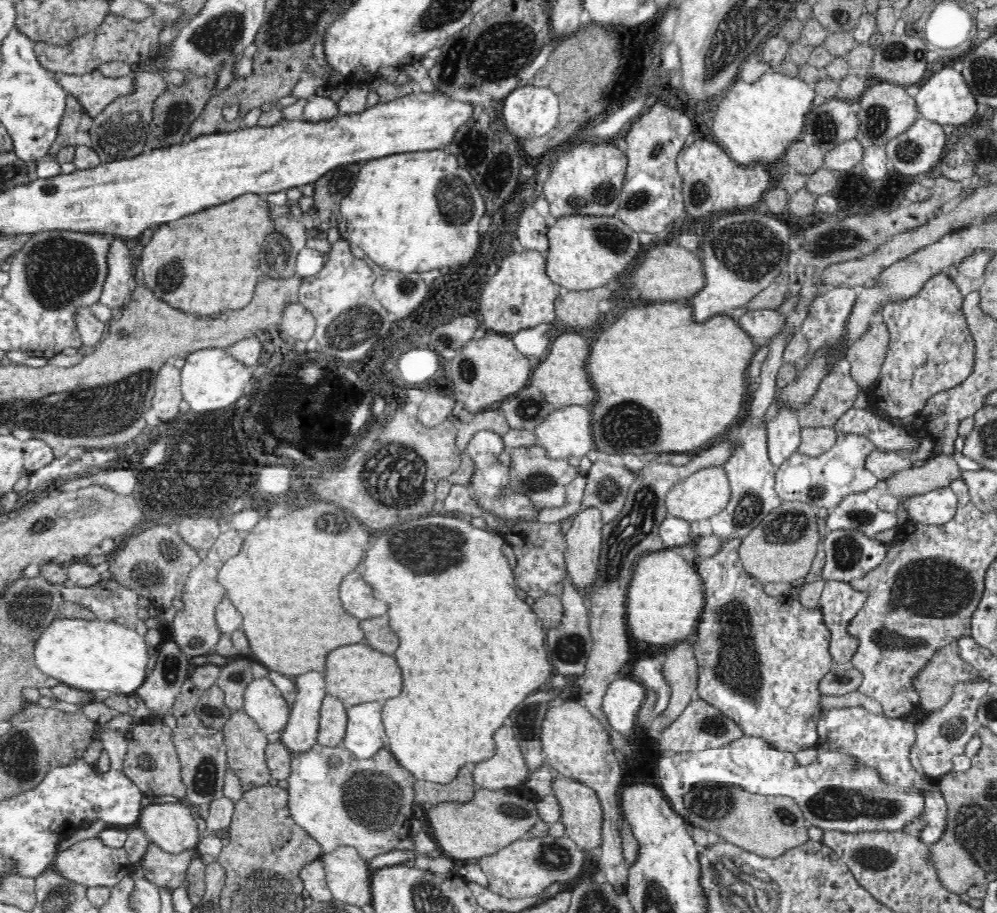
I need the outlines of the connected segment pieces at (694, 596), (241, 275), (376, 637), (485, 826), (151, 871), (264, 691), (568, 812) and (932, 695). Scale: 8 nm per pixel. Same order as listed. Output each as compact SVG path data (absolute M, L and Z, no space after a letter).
M675 548L644 552L634 560L626 590L626 624L635 639L650 647L666 648L694 636L702 614L704 594L698 571L688 554Z
M242 194L234 200L228 200L224 204L216 204L210 206L210 208L204 208L200 212L194 212L194 214L189 214L189 216L183 217L182 219L162 223L160 226L154 229L154 234L152 234L152 239L150 242L144 245L144 250L142 250L142 256L140 258L139 264L139 278L143 282L146 289L149 290L154 297L157 296L157 300L166 302L170 307L184 311L187 313L201 314L203 318L211 318L217 316L218 314L226 311L233 311L244 308L248 306L248 303L252 301L255 287L257 286L259 272L259 253L261 252L262 244L264 240L275 230L275 223L272 221L272 216L270 214L270 203L266 201L261 195L256 194Z
M387 615L360 619L364 642L380 652L394 655L398 648L398 635L391 629Z
M475 784L474 796L470 800L438 800L438 804L421 804L418 803L415 807L416 813L420 815L420 819L426 824L427 829L430 828L430 836L434 836L434 844L437 845L437 849L440 850L443 855L450 860L456 859L456 861L468 861L469 859L480 859L483 857L490 857L491 855L496 855L499 851L506 849L509 844L516 842L516 840L522 840L526 838L526 834L540 822L540 815L538 815L538 809L536 809L537 798L534 793L531 793L527 788L518 788L511 791L494 791L494 789L488 789L484 787L478 787Z
M152 844L148 845L147 851L140 865L140 870L146 879L166 889L174 889L184 884L186 870L194 859L201 858L196 849L191 849L181 854L172 854Z
M268 677L252 680L244 692L242 710L266 735L281 734L291 716L291 707Z
M558 775L554 777L552 794L558 799L558 806L562 809L560 821L565 826L565 835L570 837L578 847L589 855L594 864L600 859L602 847L602 803L598 802L598 795L592 788L580 782Z
M956 643L942 646L928 664L914 676L914 687L921 699L920 708L925 712L942 709L950 700L951 689L959 681L974 680L978 671L960 657Z

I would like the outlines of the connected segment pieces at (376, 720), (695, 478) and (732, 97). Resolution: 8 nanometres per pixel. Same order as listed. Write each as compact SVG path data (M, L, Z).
M368 701L352 705L347 709L347 728L343 736L343 747L362 759L374 757L380 749L386 748L387 735L384 729L382 710L383 702Z
M718 466L700 468L690 476L676 482L670 492L666 492L665 506L670 515L682 518L689 526L695 527L699 520L708 520L724 511L730 503L730 483L726 471Z
M780 71L764 74L754 86L734 78L730 88L722 96L716 96L720 100L714 104L716 118L712 120L712 134L737 164L774 166L783 160L784 150L792 142L800 141L806 114L814 106L814 91L814 86L798 78L788 78Z

